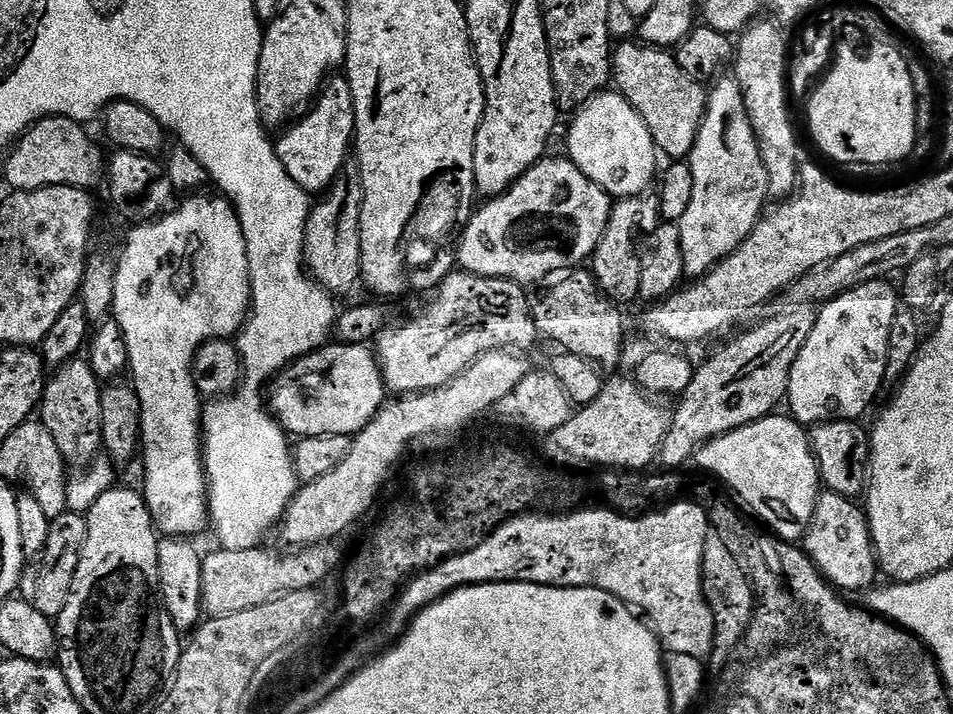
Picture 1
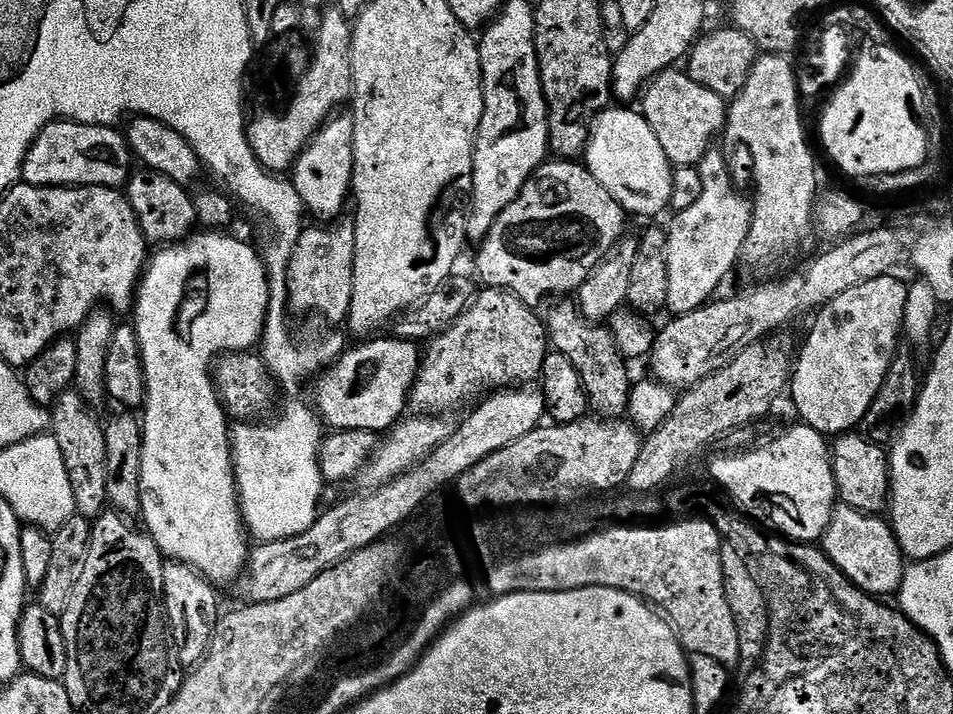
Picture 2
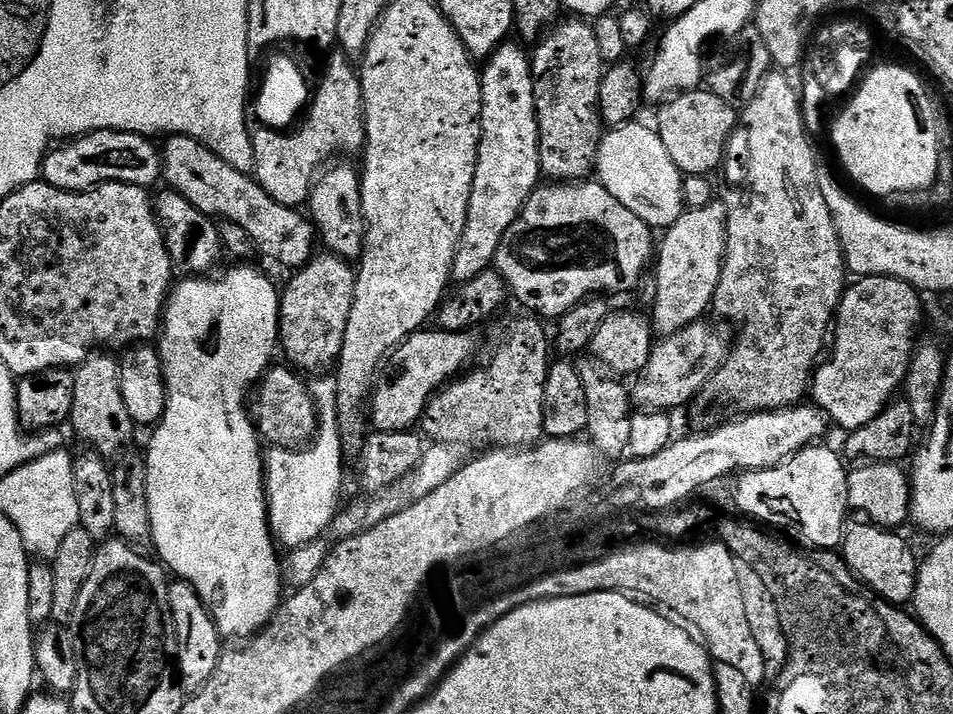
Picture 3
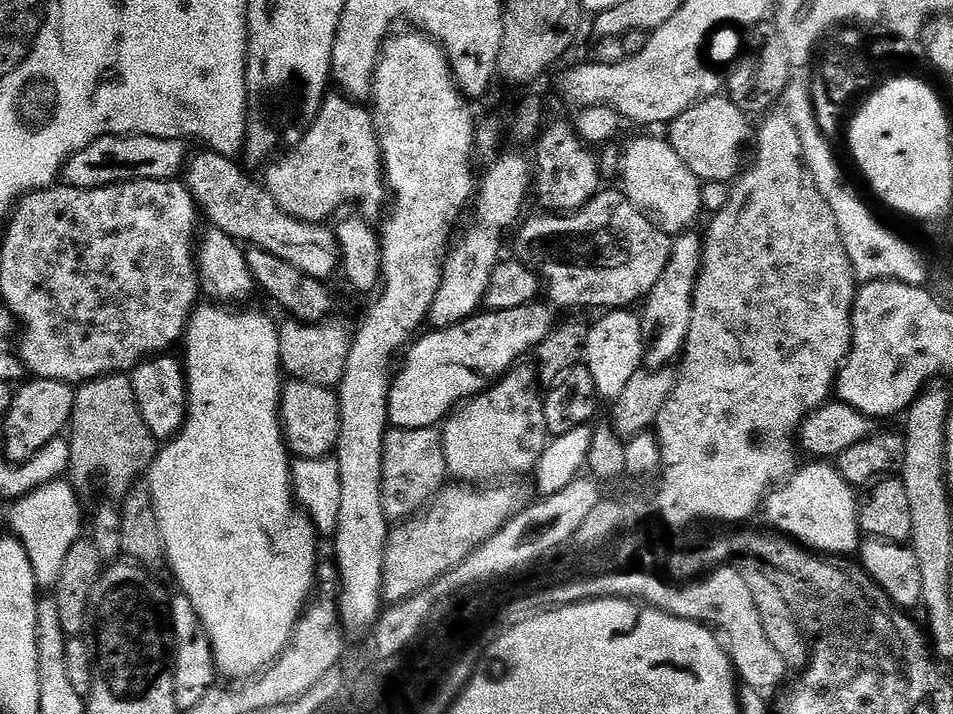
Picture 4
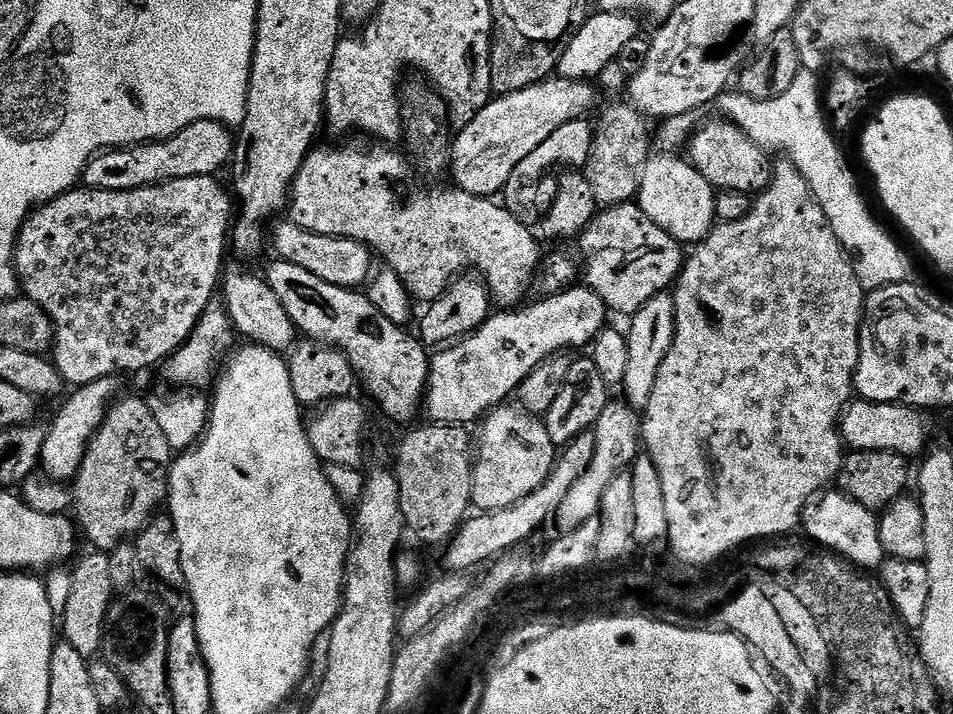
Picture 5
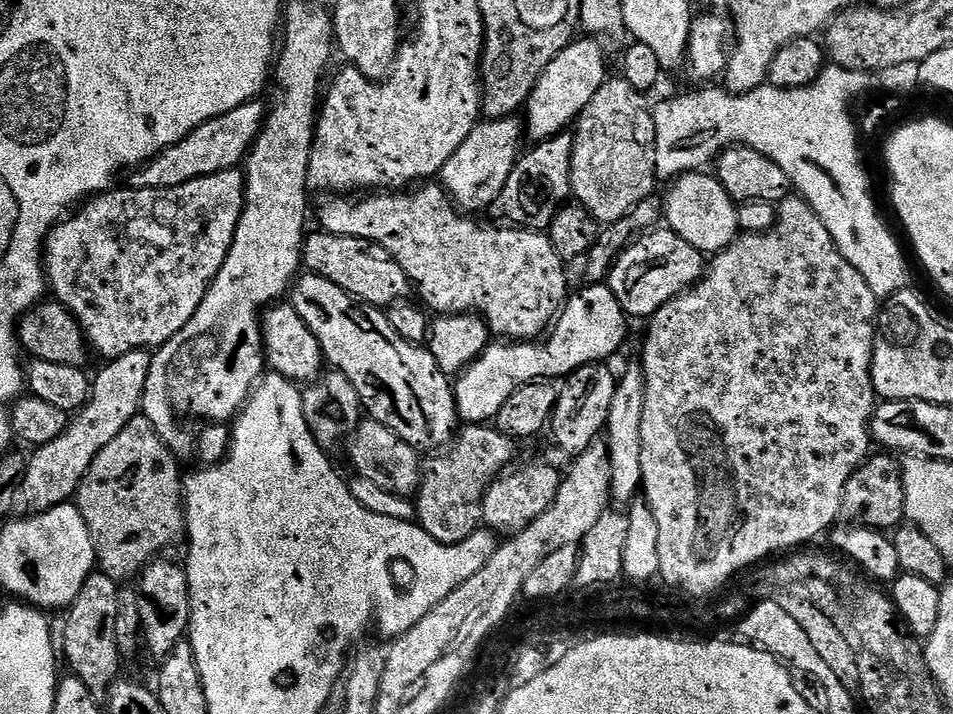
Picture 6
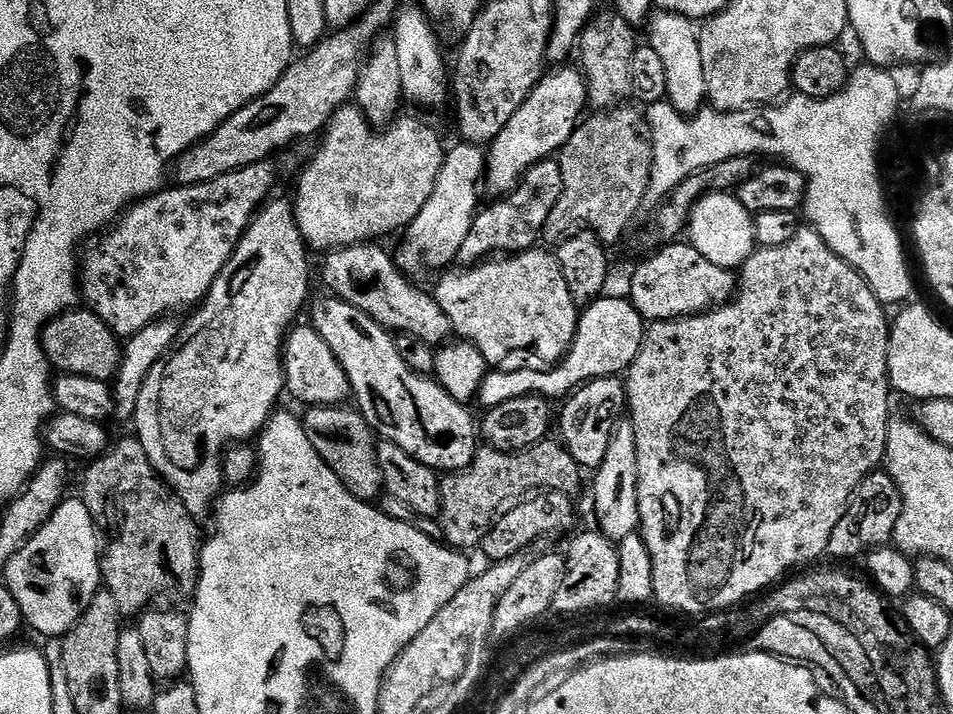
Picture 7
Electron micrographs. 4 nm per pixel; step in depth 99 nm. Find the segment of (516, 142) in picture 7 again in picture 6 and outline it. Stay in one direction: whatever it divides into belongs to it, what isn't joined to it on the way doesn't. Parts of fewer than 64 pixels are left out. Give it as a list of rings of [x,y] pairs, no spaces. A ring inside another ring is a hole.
[[[577,38],[561,50],[558,58],[550,62],[550,66],[546,66],[542,78],[538,78],[530,94],[522,116],[527,139],[529,136],[532,142],[548,140],[551,136],[561,135],[565,130],[571,129],[579,120],[582,110],[586,110],[586,102],[590,102],[594,94],[598,94],[598,90],[610,76],[600,47],[602,44],[599,39]]]

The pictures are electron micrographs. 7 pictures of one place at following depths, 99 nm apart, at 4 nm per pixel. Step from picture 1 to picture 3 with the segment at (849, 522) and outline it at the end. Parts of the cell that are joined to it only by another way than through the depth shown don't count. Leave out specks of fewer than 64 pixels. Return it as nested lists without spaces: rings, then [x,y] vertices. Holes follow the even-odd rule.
[[[871,522],[859,523],[849,523],[844,533],[842,558],[848,564],[848,569],[856,575],[860,583],[867,584],[889,604],[907,605],[916,593],[918,556],[916,560],[911,546],[900,537],[899,531],[878,528]]]

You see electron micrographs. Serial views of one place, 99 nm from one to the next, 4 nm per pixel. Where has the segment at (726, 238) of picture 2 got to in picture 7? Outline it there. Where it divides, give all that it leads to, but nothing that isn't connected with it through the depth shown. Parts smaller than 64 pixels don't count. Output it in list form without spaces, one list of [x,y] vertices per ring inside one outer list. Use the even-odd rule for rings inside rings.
[[[621,419],[620,423],[617,424],[614,430],[614,436],[610,438],[610,446],[606,449],[606,458],[602,458],[602,466],[595,469],[594,475],[596,476],[592,480],[592,493],[590,493],[590,499],[594,505],[594,517],[596,516],[595,527],[601,532],[606,539],[619,542],[622,538],[627,536],[637,535],[640,526],[640,511],[638,510],[638,446],[634,446],[634,426],[632,425],[631,419]]]

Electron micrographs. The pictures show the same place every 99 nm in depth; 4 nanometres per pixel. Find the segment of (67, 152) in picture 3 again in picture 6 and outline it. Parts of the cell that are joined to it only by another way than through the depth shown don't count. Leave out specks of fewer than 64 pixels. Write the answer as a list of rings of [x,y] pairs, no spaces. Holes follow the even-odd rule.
[[[257,98],[230,110],[230,114],[222,114],[202,126],[198,126],[182,142],[170,146],[149,160],[147,164],[131,173],[131,187],[149,188],[150,190],[170,190],[174,186],[182,186],[186,182],[194,182],[194,178],[206,178],[210,174],[225,172],[231,168],[240,168],[245,163],[252,143],[260,136],[266,115],[266,104]]]

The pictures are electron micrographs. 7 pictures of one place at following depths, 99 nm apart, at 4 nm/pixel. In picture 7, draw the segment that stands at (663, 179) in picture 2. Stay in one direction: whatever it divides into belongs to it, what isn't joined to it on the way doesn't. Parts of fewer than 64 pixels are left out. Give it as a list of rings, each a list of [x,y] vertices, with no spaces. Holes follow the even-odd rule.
[[[726,192],[703,196],[692,210],[686,232],[698,254],[702,254],[702,258],[710,258],[714,266],[723,268],[739,269],[758,247],[753,213],[748,212],[746,206],[742,206],[739,198]]]

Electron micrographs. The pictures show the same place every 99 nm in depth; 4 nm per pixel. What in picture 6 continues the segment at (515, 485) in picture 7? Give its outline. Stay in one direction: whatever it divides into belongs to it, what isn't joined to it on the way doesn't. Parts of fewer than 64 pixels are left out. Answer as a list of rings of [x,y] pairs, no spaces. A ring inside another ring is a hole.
[[[470,424],[459,429],[458,435],[447,450],[441,451],[433,460],[425,459],[420,473],[420,490],[415,497],[416,516],[420,527],[426,530],[438,542],[460,544],[470,534],[481,527],[484,514],[484,496],[497,476],[509,467],[516,456],[517,441],[504,436],[495,426],[488,424]]]

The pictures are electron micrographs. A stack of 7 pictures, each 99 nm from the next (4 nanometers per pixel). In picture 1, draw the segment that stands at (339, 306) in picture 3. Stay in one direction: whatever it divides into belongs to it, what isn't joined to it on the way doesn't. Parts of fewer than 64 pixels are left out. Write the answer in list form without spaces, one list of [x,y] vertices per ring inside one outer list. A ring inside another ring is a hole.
[[[345,170],[337,176],[328,191],[319,197],[320,205],[308,213],[304,231],[304,266],[317,284],[327,292],[339,294],[348,292],[355,284],[361,283],[360,263],[362,262],[362,182],[356,170]]]

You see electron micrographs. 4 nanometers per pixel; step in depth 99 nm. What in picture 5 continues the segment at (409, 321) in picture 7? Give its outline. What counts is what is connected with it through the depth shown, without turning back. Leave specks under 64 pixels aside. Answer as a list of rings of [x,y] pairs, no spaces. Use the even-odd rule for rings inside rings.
[[[283,222],[276,229],[271,229],[270,244],[276,247],[275,255],[294,266],[302,266],[302,270],[310,270],[314,278],[322,278],[322,282],[330,282],[334,286],[342,286],[353,290],[367,285],[373,271],[373,253],[357,240],[347,240],[344,236],[323,236],[302,230],[296,224]]]

